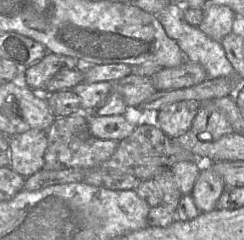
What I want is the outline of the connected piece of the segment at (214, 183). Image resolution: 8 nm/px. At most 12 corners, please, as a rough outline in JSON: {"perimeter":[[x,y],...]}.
{"perimeter":[[203,164],[191,195],[200,212],[217,208],[226,188]]}

